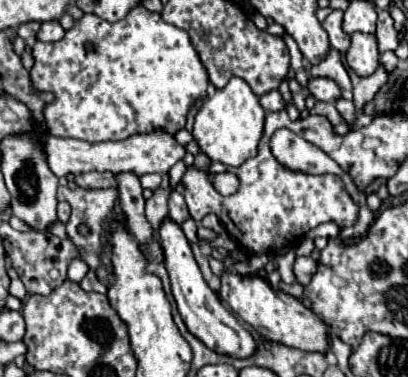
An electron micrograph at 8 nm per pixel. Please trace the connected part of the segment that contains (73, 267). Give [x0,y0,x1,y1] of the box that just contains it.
[67,258,88,283]

